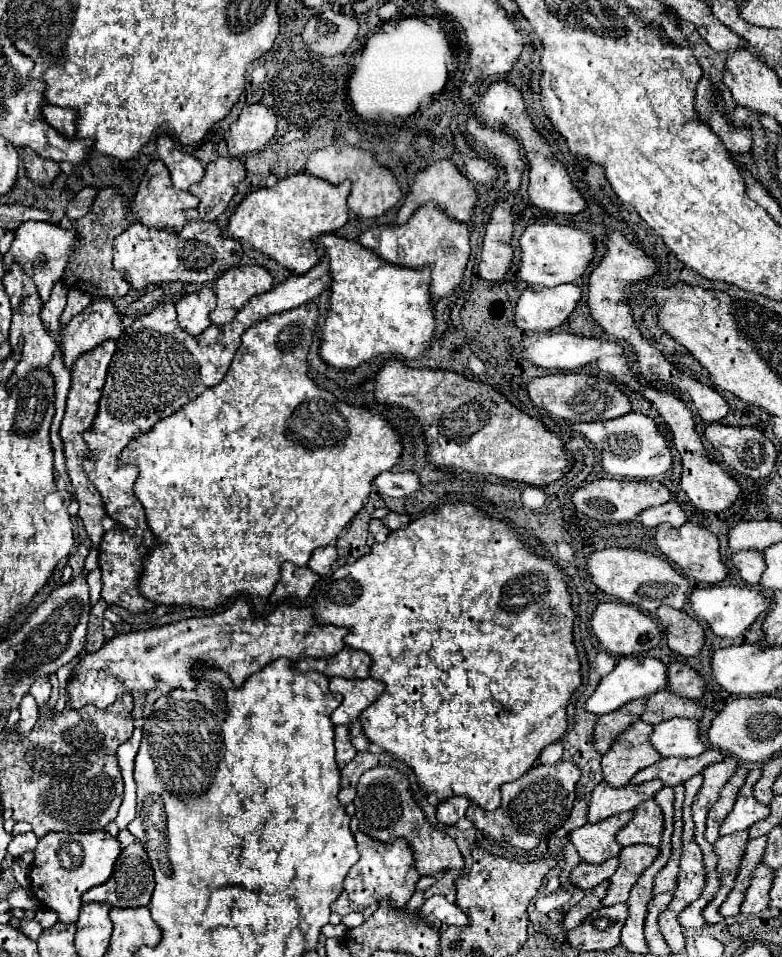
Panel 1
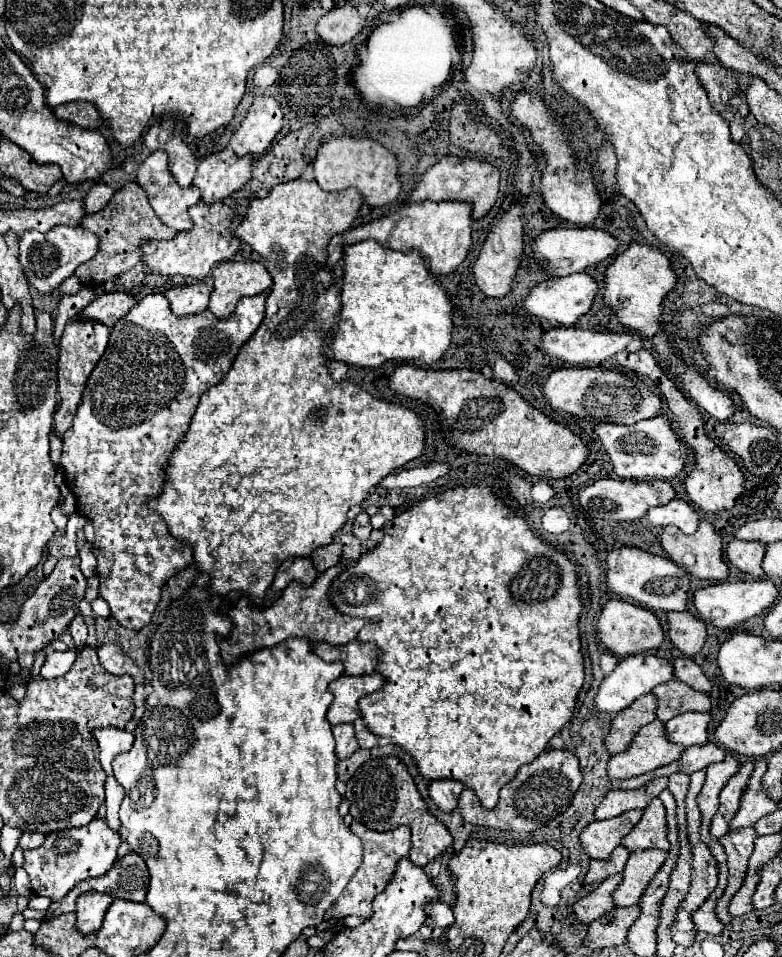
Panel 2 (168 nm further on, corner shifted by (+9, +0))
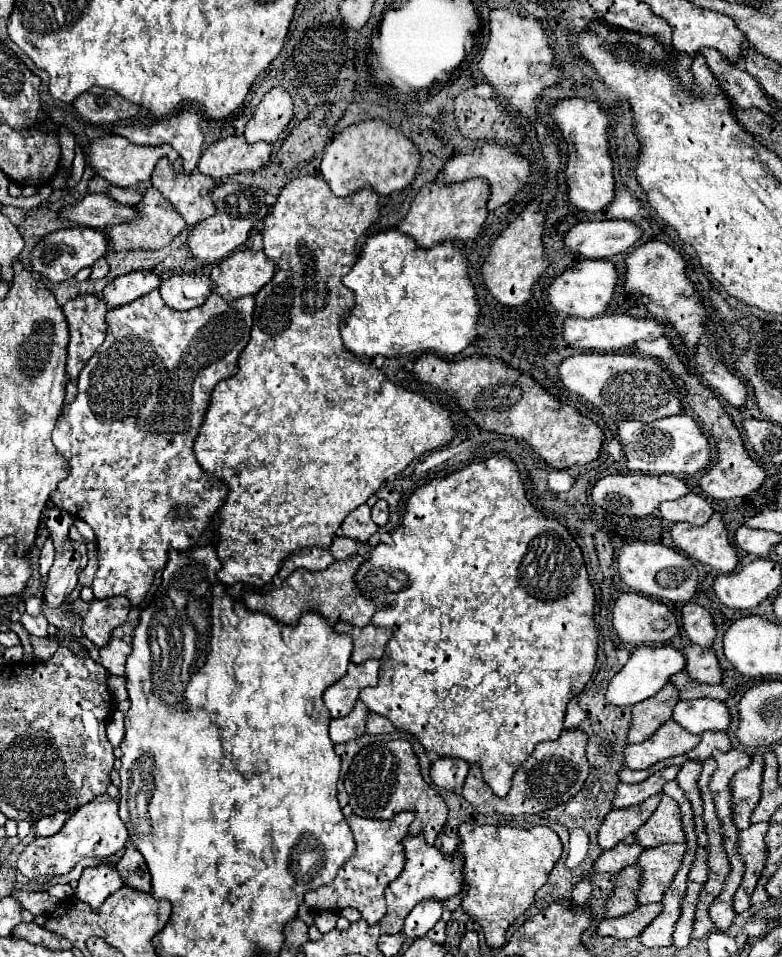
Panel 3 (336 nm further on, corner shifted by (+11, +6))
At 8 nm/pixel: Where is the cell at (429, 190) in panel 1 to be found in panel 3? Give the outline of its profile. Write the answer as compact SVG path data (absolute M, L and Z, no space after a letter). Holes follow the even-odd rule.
M485 144L485 146L477 148L477 150L473 150L473 154L457 154L457 156L453 156L451 160L445 162L443 170L437 176L437 180L443 182L443 184L455 184L455 182L465 182L465 180L473 180L473 178L489 180L491 198L487 202L487 210L493 212L499 206L507 204L515 196L515 192L527 182L529 164L521 156L513 154L509 148L503 148L503 146L497 146L497 144Z

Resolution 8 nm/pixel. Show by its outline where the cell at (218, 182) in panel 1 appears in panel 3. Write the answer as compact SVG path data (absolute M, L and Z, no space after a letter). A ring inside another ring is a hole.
M231 136L211 144L203 152L197 168L201 174L213 178L215 182L223 182L223 178L227 176L259 170L269 160L269 156L271 144L247 144L243 136Z

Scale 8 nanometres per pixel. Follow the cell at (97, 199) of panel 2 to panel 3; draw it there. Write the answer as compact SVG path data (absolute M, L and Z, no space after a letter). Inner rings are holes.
M111 186L107 190L109 198L115 198L115 202L119 204L129 204L133 206L137 200L141 200L141 190L137 188L119 188L119 186Z

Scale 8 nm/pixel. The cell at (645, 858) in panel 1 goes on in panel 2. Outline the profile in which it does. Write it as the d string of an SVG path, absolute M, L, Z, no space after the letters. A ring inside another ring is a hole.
M637 850L631 852L623 870L623 882L613 894L617 906L635 906L649 886L651 878L659 872L667 858L667 850Z

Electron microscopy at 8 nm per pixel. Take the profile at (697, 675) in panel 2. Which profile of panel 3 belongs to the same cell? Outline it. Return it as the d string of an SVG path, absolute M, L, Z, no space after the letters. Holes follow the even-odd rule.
M687 646L683 650L685 656L685 672L697 680L697 682L705 682L705 684L719 684L721 682L721 668L717 662L717 656L713 654L713 650L709 648L701 648L701 646Z

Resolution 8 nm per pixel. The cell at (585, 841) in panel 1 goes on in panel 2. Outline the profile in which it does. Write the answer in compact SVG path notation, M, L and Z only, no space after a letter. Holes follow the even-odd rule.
M631 810L611 820L595 820L581 832L581 846L591 858L609 858L609 854L621 844L631 828L641 820L643 810Z

